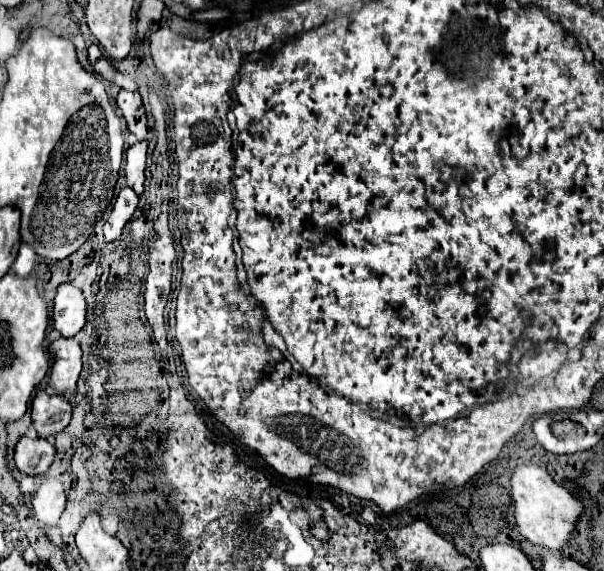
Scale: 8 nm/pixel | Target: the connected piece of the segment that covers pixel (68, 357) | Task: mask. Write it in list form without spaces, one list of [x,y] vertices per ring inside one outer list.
[[[58,337],[50,343],[52,369],[50,369],[50,387],[54,393],[64,395],[66,391],[76,391],[76,381],[82,371],[82,349],[80,343],[72,337]]]

